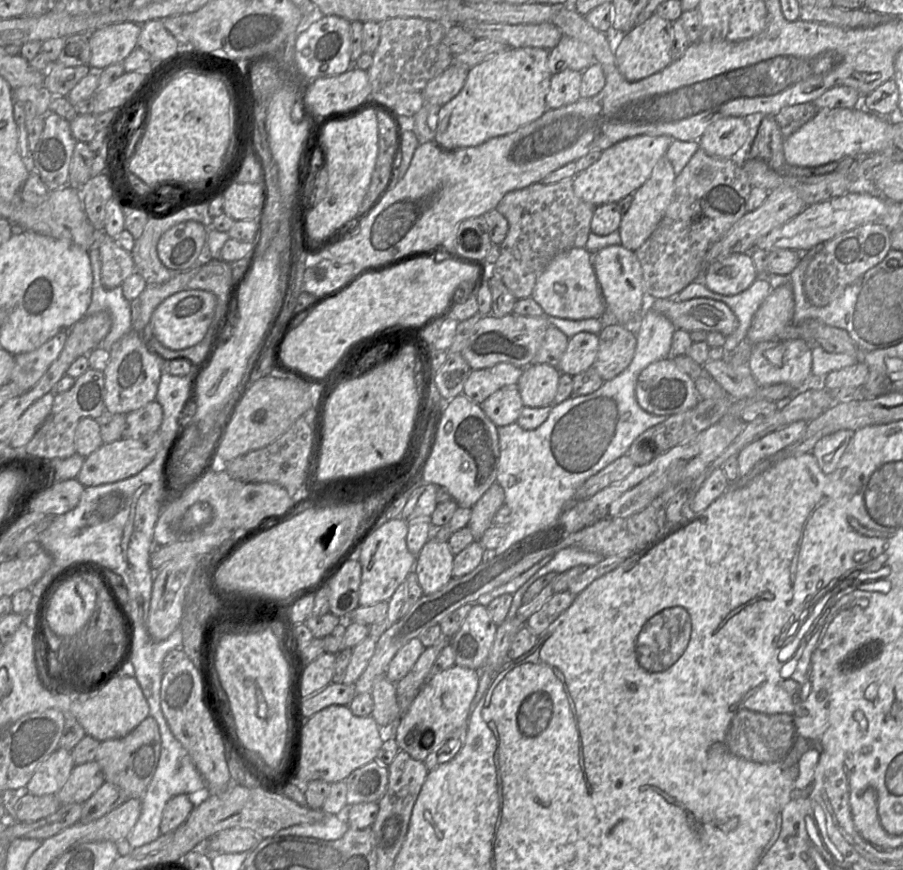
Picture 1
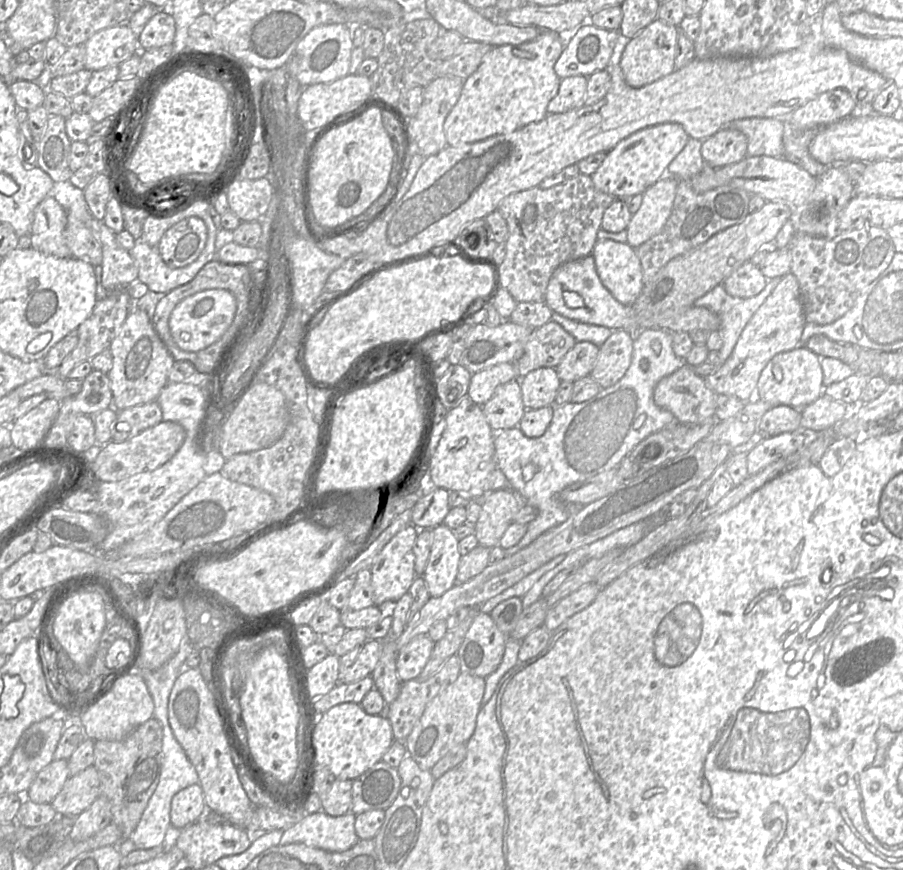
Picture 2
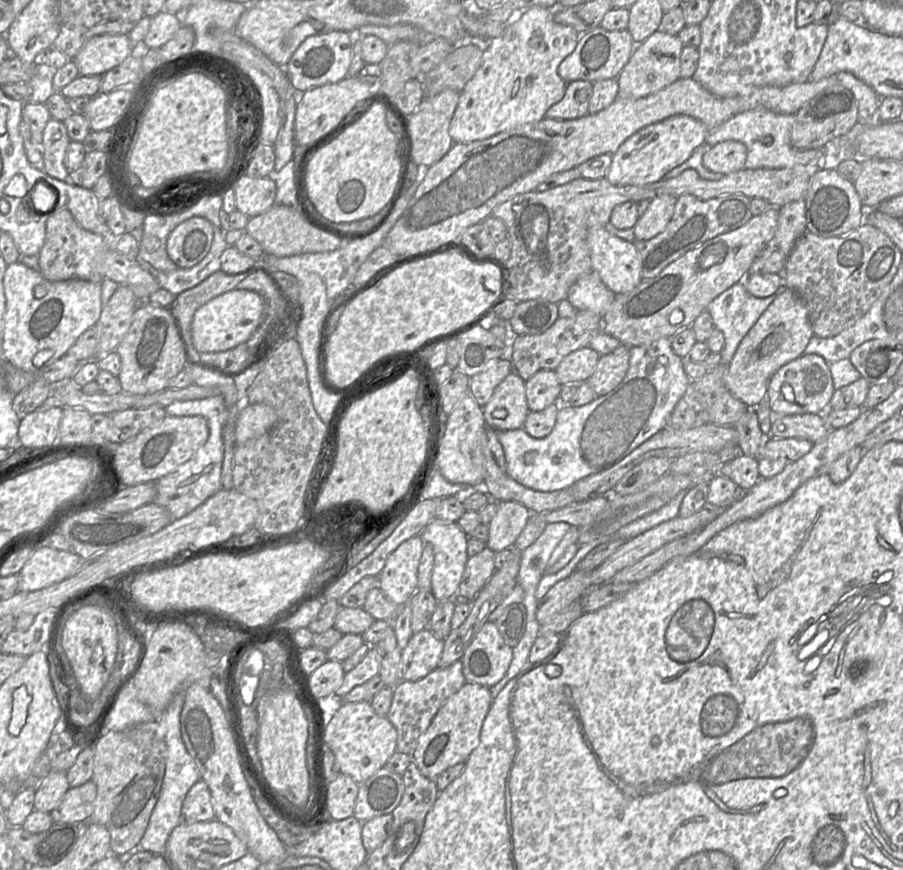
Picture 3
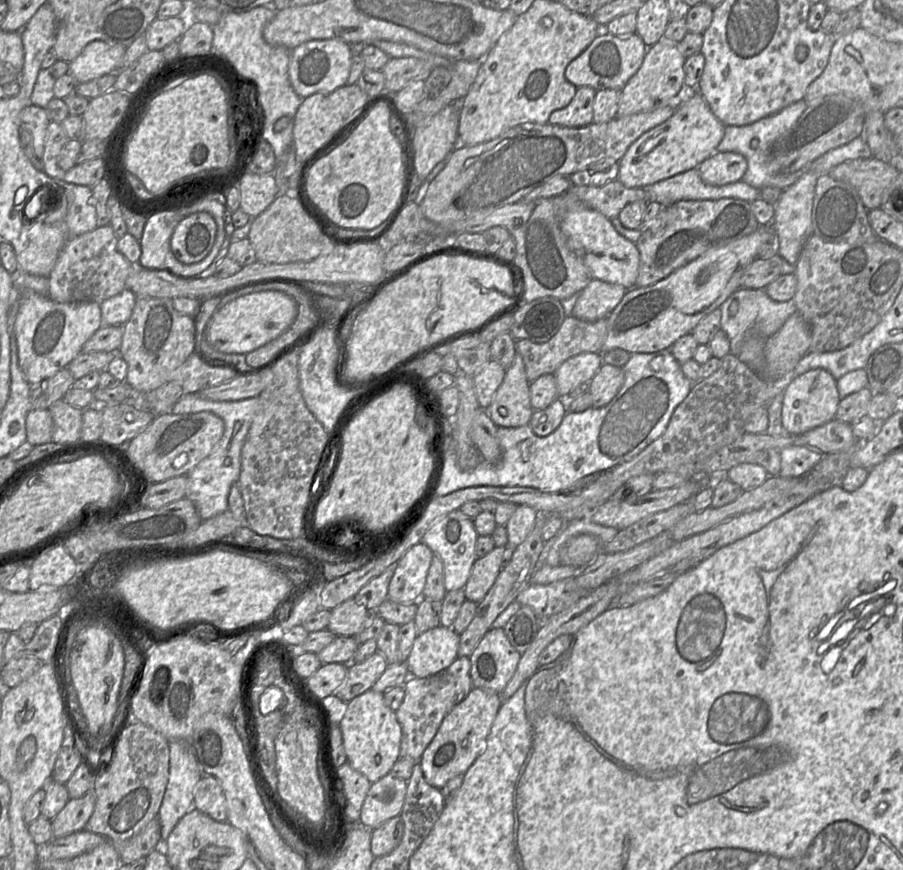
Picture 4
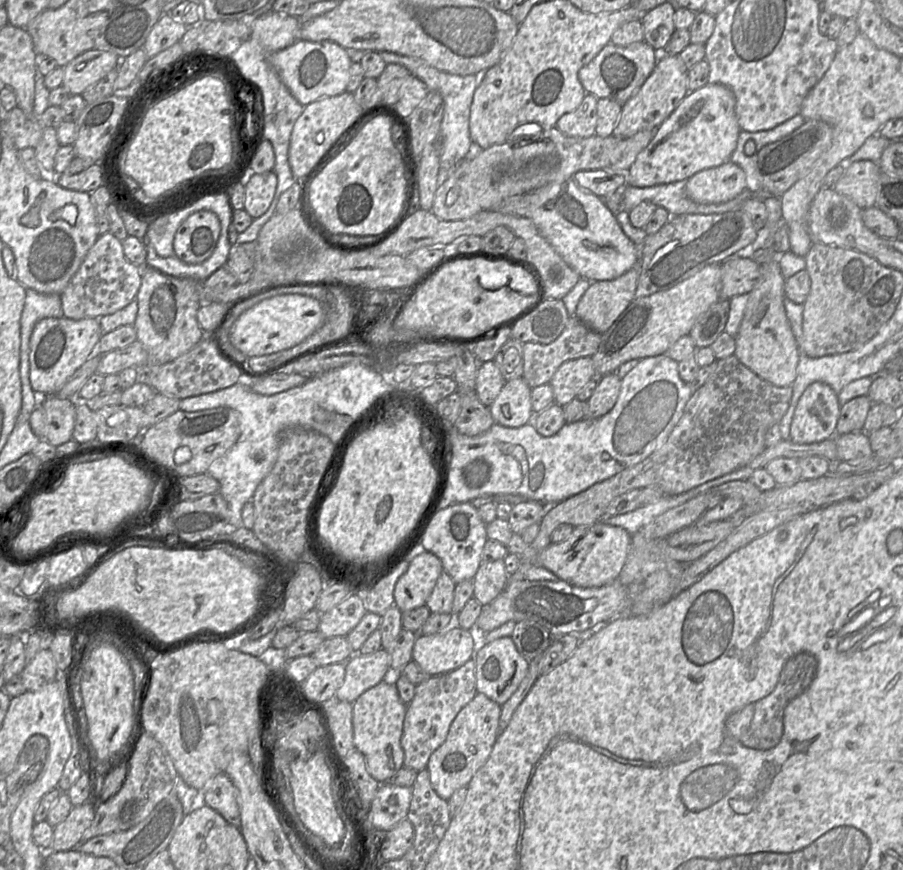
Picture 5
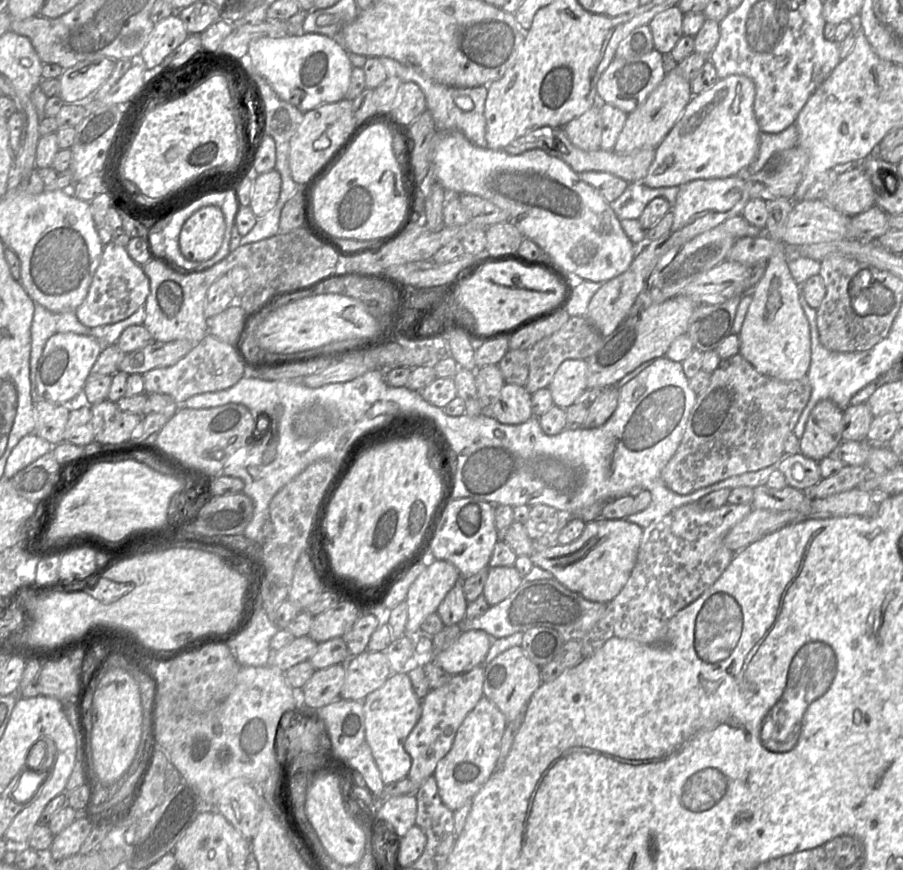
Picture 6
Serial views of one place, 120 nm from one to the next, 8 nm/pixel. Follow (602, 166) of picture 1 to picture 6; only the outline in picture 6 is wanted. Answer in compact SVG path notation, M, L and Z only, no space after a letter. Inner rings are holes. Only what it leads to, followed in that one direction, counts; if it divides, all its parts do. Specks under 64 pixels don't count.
M743 75L720 79L710 89L694 95L672 129L655 148L654 160L643 184L650 188L679 187L696 179L727 178L745 173L757 156L761 133L753 110L754 99L754 82Z

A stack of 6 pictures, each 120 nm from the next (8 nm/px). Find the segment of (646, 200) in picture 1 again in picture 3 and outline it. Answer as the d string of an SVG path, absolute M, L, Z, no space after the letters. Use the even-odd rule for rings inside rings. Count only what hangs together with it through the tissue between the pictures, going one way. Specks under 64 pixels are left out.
M667 195L650 200L648 208L633 227L635 239L650 240L661 233L673 216L676 199Z

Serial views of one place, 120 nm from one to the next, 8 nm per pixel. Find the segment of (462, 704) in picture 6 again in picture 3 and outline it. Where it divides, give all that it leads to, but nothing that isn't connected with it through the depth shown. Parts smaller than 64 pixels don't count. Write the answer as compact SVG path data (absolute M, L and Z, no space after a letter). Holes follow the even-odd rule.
M461 660L446 668L436 668L418 681L401 680L393 688L393 699L386 716L397 730L396 751L412 755L416 749L418 739L428 729L437 711L465 683L466 679Z

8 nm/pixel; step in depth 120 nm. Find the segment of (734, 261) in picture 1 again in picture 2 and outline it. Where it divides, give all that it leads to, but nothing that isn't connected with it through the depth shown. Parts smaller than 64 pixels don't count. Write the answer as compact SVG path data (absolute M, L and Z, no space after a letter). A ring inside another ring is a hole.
M747 261L734 270L722 285L730 296L750 298L758 295L767 282L760 268L751 261Z

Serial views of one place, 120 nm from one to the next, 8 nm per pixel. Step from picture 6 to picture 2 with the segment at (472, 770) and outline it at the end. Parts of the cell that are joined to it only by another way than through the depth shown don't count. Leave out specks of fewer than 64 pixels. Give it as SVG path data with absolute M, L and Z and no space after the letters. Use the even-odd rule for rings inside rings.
M461 672L427 704L418 723L404 741L408 755L423 770L430 771L450 750L467 744L475 731L477 715L482 707L485 682L483 677Z

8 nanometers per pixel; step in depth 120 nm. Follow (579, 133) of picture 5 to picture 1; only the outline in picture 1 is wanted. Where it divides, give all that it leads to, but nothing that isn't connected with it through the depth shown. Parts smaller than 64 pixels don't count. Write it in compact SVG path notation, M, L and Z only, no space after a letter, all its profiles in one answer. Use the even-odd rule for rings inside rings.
M563 70L551 76L545 97L547 109L556 109L576 102L580 98L582 72Z

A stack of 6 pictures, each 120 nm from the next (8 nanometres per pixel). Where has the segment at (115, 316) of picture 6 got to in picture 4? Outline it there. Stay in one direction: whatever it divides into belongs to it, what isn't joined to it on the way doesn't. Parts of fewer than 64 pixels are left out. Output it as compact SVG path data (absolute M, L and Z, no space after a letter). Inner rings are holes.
M113 228L95 230L69 239L63 246L49 274L49 298L59 303L97 302L111 298L126 289L126 279L132 265L117 248L118 237Z

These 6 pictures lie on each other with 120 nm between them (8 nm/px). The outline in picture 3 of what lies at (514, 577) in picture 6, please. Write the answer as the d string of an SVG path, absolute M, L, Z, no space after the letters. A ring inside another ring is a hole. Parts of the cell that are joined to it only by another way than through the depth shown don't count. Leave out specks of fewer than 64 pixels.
M485 547L480 553L469 557L457 592L457 600L472 601L484 588L496 571L495 553Z

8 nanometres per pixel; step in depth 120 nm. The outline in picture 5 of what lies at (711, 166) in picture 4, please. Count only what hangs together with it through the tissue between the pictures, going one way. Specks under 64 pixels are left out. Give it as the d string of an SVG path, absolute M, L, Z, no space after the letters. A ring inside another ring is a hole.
M730 160L695 173L687 180L685 193L697 203L719 204L733 199L746 188L745 172Z

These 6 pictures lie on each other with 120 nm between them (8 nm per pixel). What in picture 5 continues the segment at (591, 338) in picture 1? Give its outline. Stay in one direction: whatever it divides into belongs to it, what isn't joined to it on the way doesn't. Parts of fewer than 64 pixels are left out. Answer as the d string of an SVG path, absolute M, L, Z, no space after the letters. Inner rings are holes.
M582 357L564 362L553 375L550 385L554 402L564 407L596 377L591 357Z

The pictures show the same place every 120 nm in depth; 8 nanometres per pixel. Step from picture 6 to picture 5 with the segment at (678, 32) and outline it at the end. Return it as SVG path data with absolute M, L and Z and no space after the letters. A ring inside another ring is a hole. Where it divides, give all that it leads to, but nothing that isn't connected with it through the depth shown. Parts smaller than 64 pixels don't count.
M674 1L664 2L646 12L641 22L644 30L644 41L650 44L658 53L662 53L673 32L675 31Z

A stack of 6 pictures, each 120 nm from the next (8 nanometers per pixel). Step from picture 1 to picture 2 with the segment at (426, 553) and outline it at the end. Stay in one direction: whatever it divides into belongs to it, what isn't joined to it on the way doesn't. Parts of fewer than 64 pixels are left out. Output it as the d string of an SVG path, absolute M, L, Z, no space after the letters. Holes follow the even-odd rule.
M440 524L432 529L433 542L423 579L430 597L439 597L455 585L461 559L459 540Z

